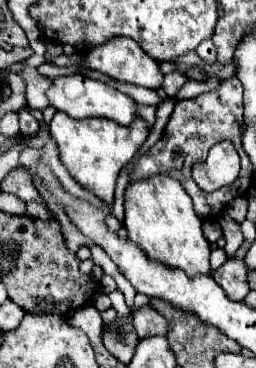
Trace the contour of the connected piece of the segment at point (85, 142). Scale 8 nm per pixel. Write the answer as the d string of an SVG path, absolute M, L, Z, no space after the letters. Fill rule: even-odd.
M57 112L49 124L49 130L51 130L53 138L57 140L61 162L65 164L69 174L85 190L93 192L105 204L113 204L115 180L117 180L121 168L133 160L133 156L139 152L139 148L143 146L143 142L149 136L149 124L147 124L147 120L143 120L139 116L129 126L121 126L109 118L73 120L73 118L65 116L63 112Z

